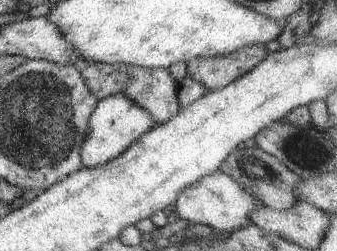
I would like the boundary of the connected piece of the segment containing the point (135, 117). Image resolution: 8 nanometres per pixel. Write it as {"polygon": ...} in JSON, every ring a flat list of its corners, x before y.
{"polygon":[[113,94,98,100,93,113,88,117,87,135,82,145,81,155,85,168,96,168,122,154,146,131,154,128,151,114,123,94]]}

